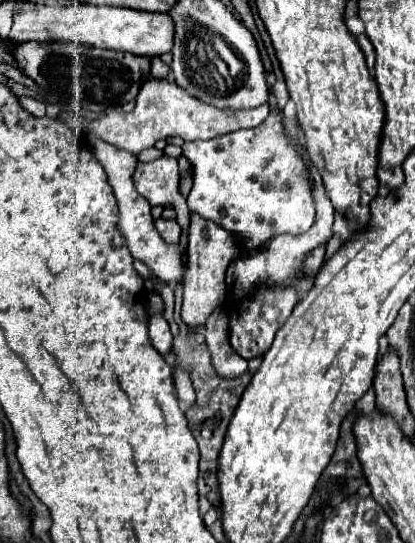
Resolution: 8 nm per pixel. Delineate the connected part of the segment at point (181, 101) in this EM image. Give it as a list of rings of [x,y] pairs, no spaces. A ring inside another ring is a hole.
[[[152,79],[142,85],[142,89],[136,97],[136,107],[130,113],[108,113],[99,116],[98,119],[87,119],[80,112],[62,111],[59,115],[61,121],[67,123],[71,129],[82,128],[76,137],[85,132],[92,133],[94,137],[98,137],[106,143],[126,149],[136,155],[167,137],[184,137],[184,141],[213,139],[238,129],[256,127],[268,117],[268,103],[254,107],[252,113],[244,111],[244,109],[221,109],[214,105],[208,105],[208,103],[202,103],[196,97],[188,95],[172,79]],[[170,95],[176,95],[176,97],[170,101]],[[158,97],[162,97],[162,101],[158,101]]]

